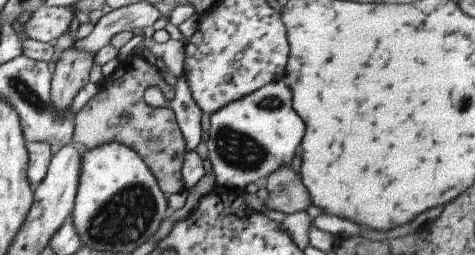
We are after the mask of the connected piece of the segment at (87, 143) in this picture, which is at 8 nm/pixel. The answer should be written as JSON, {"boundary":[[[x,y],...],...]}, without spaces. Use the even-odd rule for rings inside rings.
{"boundary":[[[131,54],[125,61],[119,62],[115,70],[103,78],[97,92],[75,113],[72,140],[75,144],[82,148],[87,148],[87,150],[91,150],[95,146],[101,146],[105,142],[125,144],[143,160],[151,174],[155,177],[161,192],[168,196],[183,190],[181,166],[186,152],[185,142],[171,108],[152,108],[143,101],[143,92],[149,86],[158,88],[165,100],[170,101],[174,97],[174,88],[163,81],[163,78],[159,76],[157,68],[149,64],[142,55]]]}

